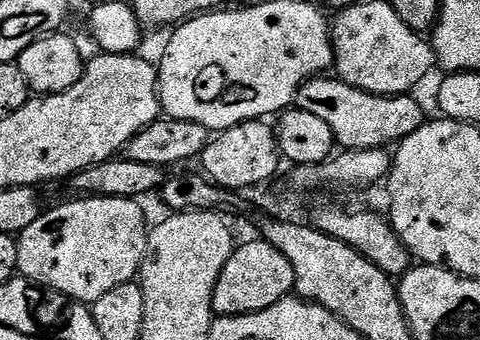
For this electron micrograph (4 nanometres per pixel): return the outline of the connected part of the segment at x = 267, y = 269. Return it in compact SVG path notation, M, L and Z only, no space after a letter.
M246 242L235 249L234 255L224 264L216 280L212 296L212 310L215 315L231 318L237 314L260 312L272 308L281 298L295 289L292 265L282 251L277 251L269 242Z

